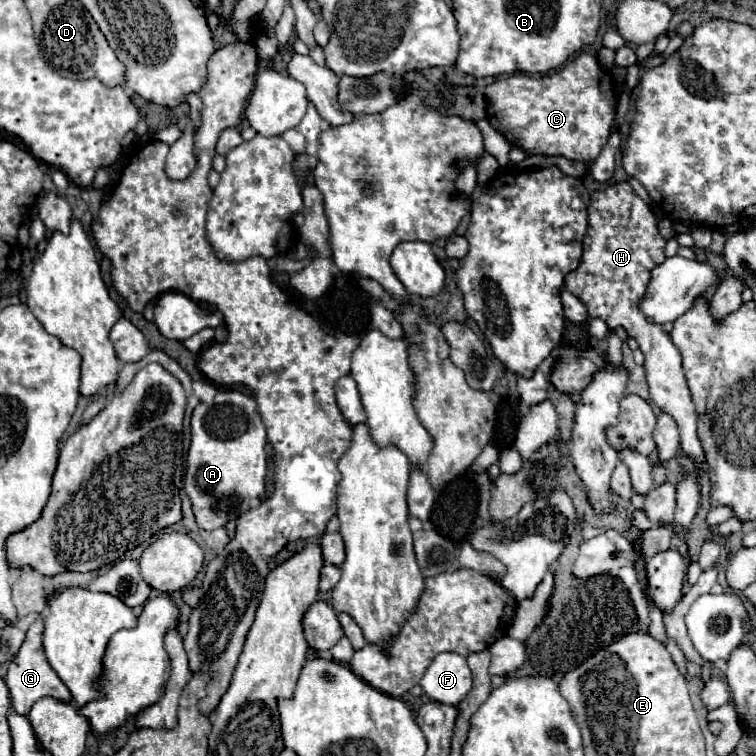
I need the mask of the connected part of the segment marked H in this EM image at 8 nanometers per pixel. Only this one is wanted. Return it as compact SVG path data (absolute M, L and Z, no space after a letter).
M626 181L614 183L604 191L592 193L588 207L588 231L582 245L584 253L580 265L576 271L568 273L564 287L584 303L590 317L606 321L610 329L624 327L626 333L638 341L642 353L646 355L644 369L652 401L676 421L680 431L680 449L684 455L690 457L700 471L708 471L706 455L696 433L696 405L682 371L680 351L668 339L668 333L660 325L648 323L638 309L638 301L644 297L648 287L652 263L666 259L666 239L658 231L658 219Z

